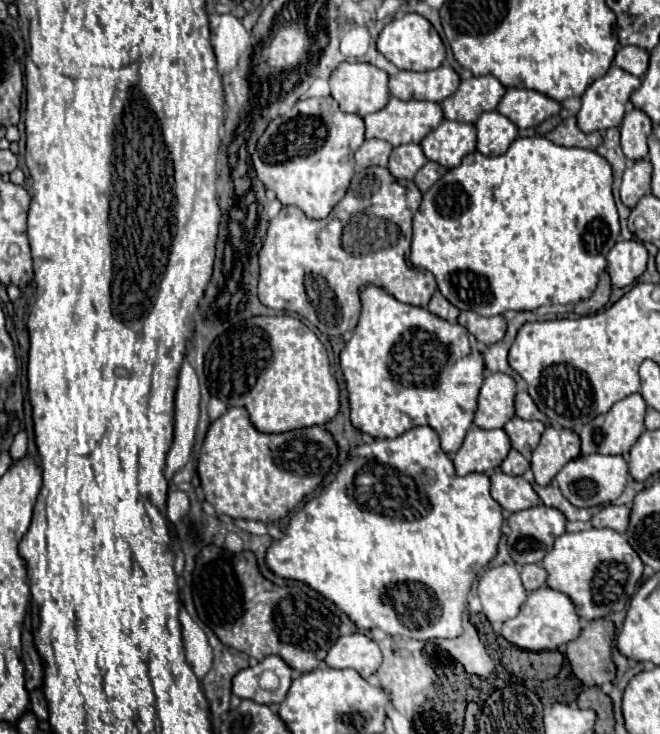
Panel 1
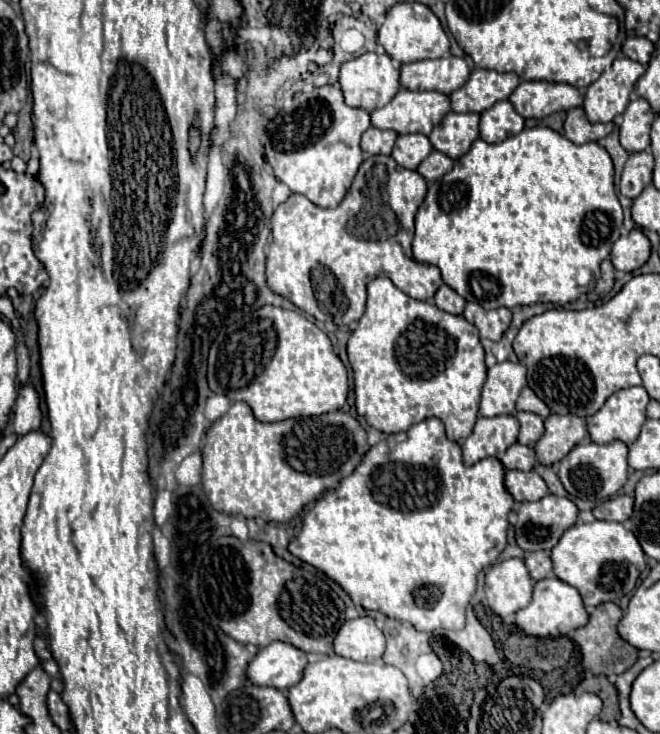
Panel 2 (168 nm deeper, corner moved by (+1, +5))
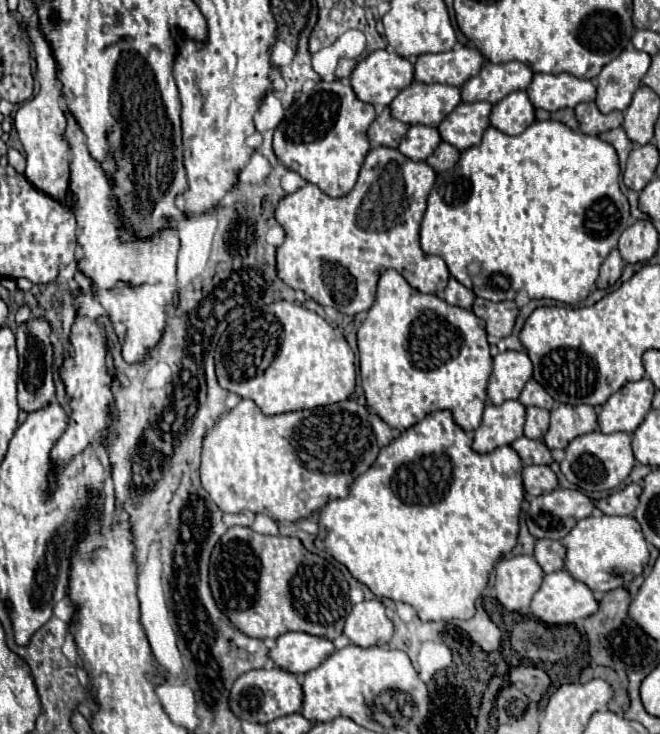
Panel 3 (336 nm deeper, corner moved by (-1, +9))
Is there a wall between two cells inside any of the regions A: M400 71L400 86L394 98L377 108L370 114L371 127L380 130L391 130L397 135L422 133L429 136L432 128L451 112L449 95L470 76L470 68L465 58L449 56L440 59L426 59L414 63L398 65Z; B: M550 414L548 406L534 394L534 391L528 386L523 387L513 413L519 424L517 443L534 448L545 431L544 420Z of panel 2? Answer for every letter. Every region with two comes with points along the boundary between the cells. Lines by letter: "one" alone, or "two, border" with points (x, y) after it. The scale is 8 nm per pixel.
A: two, border (401, 87), (403, 86), (411, 90), (437, 90), (448, 95)
B: two, border (515, 412), (534, 412), (543, 420)

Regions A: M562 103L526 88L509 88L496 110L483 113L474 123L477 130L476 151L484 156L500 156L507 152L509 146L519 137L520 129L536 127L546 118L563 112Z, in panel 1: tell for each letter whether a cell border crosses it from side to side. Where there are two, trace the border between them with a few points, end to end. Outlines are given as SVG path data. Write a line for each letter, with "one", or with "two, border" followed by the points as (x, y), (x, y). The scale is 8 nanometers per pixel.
A: two, border (496, 110), (506, 115), (520, 128)

